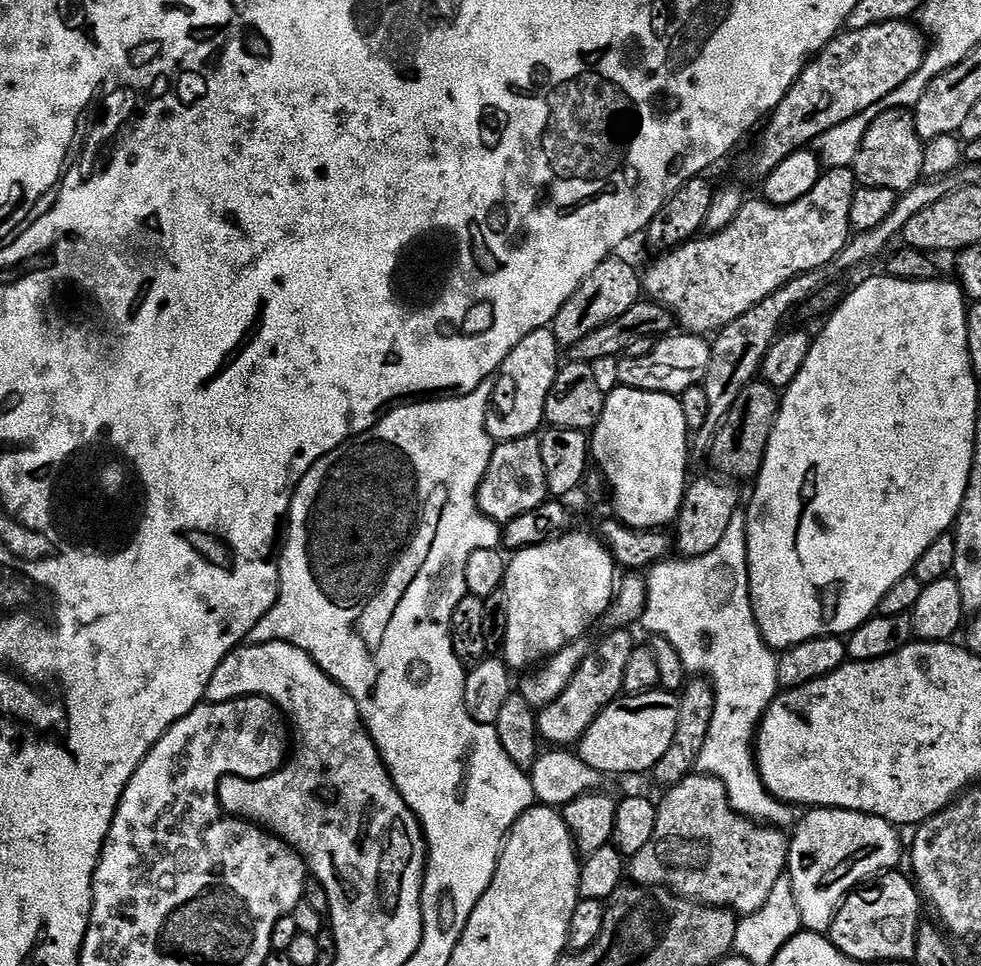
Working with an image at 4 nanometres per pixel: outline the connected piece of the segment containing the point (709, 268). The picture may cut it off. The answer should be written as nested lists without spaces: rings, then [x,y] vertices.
[[[829,168],[821,175],[814,190],[793,204],[773,206],[763,198],[749,199],[726,230],[687,240],[679,248],[657,255],[660,257],[648,269],[643,269],[643,295],[672,311],[675,323],[679,327],[681,324],[685,333],[707,337],[719,332],[734,322],[734,318],[746,314],[750,306],[758,306],[762,298],[770,298],[774,290],[786,286],[786,282],[794,277],[825,268],[846,247],[852,232],[850,202],[854,202],[857,187],[856,173],[852,168]]]

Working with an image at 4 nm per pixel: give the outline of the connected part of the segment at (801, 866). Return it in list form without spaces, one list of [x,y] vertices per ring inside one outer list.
[[[813,808],[809,816],[795,825],[796,833],[791,833],[788,845],[788,866],[786,874],[794,886],[794,898],[798,902],[800,923],[807,931],[827,933],[831,929],[837,910],[850,893],[865,882],[891,872],[900,860],[900,836],[895,827],[877,816],[867,816],[865,812],[847,812],[841,808]]]

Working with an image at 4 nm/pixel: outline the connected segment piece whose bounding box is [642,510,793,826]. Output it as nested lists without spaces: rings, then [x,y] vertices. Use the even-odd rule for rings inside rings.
[[[737,510],[734,518],[730,518],[730,527],[726,530],[726,535],[722,538],[722,542],[718,542],[718,546],[714,546],[714,550],[710,550],[710,554],[702,554],[691,558],[665,558],[658,564],[652,565],[647,569],[646,579],[648,581],[648,593],[646,594],[646,606],[644,607],[644,615],[642,617],[642,625],[646,631],[650,632],[653,637],[660,637],[670,642],[674,646],[674,650],[678,652],[678,657],[682,660],[682,666],[685,673],[695,674],[697,677],[706,678],[711,684],[714,694],[716,695],[716,709],[714,710],[714,722],[710,722],[710,734],[706,734],[706,746],[702,746],[702,754],[698,754],[698,762],[696,763],[696,772],[705,776],[712,776],[716,780],[724,783],[724,789],[728,795],[728,801],[732,803],[732,808],[742,816],[748,817],[749,820],[757,822],[767,822],[772,826],[785,826],[793,823],[789,805],[779,801],[776,797],[771,796],[765,788],[764,783],[760,780],[760,774],[756,770],[756,761],[754,759],[754,741],[756,739],[756,729],[760,727],[761,720],[764,719],[764,711],[772,704],[772,699],[781,691],[778,682],[778,659],[777,653],[768,647],[768,643],[764,641],[764,636],[760,633],[760,627],[756,621],[756,615],[752,609],[752,591],[748,585],[748,514],[747,511]]]

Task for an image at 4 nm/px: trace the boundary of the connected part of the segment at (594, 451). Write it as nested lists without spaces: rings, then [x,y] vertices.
[[[623,386],[615,388],[614,391],[607,393],[604,398],[604,409],[602,418],[596,423],[596,427],[590,433],[590,456],[598,467],[599,475],[604,477],[607,491],[612,492],[612,504],[616,507],[614,512],[615,519],[627,526],[627,528],[646,528],[649,530],[660,530],[665,526],[671,525],[680,513],[680,507],[684,501],[684,490],[690,483],[688,476],[688,448],[690,452],[690,433],[686,424],[686,417],[683,414],[681,401],[675,396],[667,396],[665,392],[647,392],[646,390],[634,390]]]

